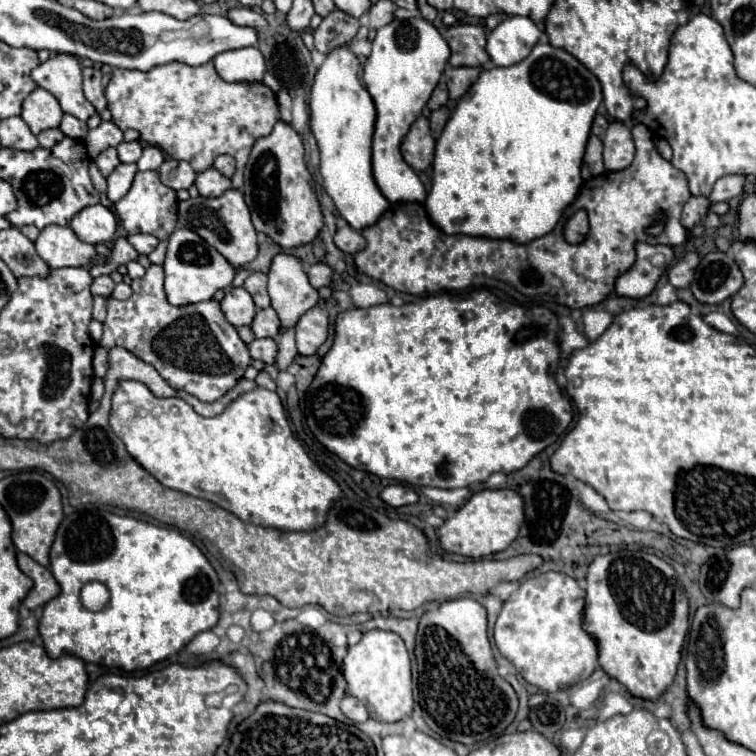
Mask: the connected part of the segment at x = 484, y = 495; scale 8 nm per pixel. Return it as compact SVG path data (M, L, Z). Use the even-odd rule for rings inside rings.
M485 489L475 493L463 507L459 507L451 517L447 517L441 529L437 529L437 537L447 553L481 559L509 547L509 543L515 539L515 533L519 533L521 523L523 497L519 497L519 493L515 493L513 489Z

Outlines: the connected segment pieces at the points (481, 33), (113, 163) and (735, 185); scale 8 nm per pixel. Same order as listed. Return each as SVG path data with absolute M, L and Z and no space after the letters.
M459 23L447 29L445 41L451 47L449 63L453 67L481 67L489 63L489 55L485 51L485 29L479 25Z
M107 147L103 153L99 153L99 157L95 159L95 163L97 163L101 175L107 177L121 161L119 161L119 157L117 157L117 149L115 149L115 147Z
M721 177L719 181L715 181L715 185L713 185L713 189L707 197L709 203L727 201L727 199L733 199L733 197L741 195L743 181L745 181L745 177Z

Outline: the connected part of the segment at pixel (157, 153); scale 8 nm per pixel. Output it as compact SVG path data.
M147 145L143 149L143 155L141 159L137 161L137 169L139 171L149 171L149 169L159 169L161 163L165 161L165 155L159 147L153 147L153 145Z

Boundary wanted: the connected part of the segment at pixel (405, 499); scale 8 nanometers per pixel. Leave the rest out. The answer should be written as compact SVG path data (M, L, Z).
M387 485L381 491L381 499L391 507L403 507L417 501L417 493L407 485Z

